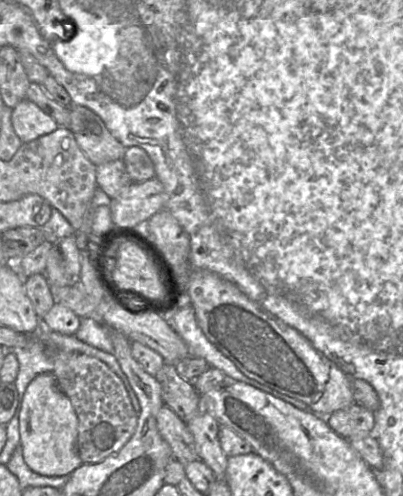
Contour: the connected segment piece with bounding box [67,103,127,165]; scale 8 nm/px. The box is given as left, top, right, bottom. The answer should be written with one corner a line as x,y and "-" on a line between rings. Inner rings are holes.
75,103
67,107
70,111
68,128
93,164
123,159
127,148
111,134
98,114

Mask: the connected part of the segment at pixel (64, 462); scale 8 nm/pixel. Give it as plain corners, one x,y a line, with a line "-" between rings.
52,372
37,375
28,385
19,413
20,446
26,464
43,476
70,475
83,463
77,451
78,417

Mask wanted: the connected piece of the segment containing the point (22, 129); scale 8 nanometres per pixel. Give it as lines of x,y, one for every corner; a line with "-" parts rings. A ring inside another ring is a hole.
24,99
12,108
11,123
22,143
59,128
58,123
34,102

